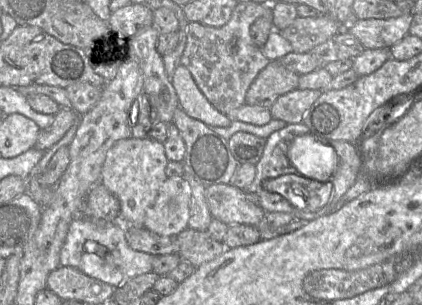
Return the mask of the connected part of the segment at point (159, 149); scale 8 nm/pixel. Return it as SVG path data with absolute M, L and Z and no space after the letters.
M124 138L117 141L107 152L102 167L101 183L113 193L120 201L121 216L126 220L128 226L143 227L147 210L154 204L158 191L167 179L165 168L168 159L165 154L163 143L146 138Z

